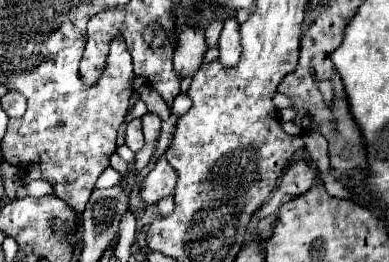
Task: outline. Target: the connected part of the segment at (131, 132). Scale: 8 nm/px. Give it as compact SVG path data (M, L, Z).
M134 118L128 122L128 128L126 128L126 146L132 150L132 152L138 152L144 148L144 134L142 134L142 120L140 118Z

